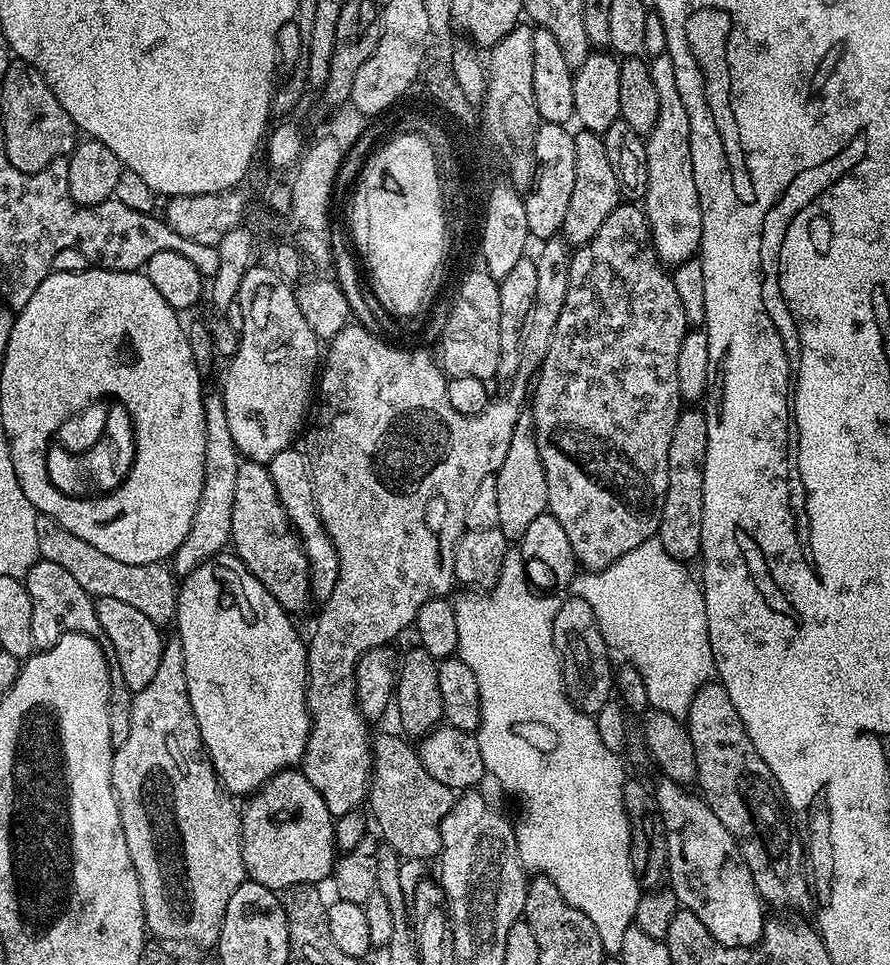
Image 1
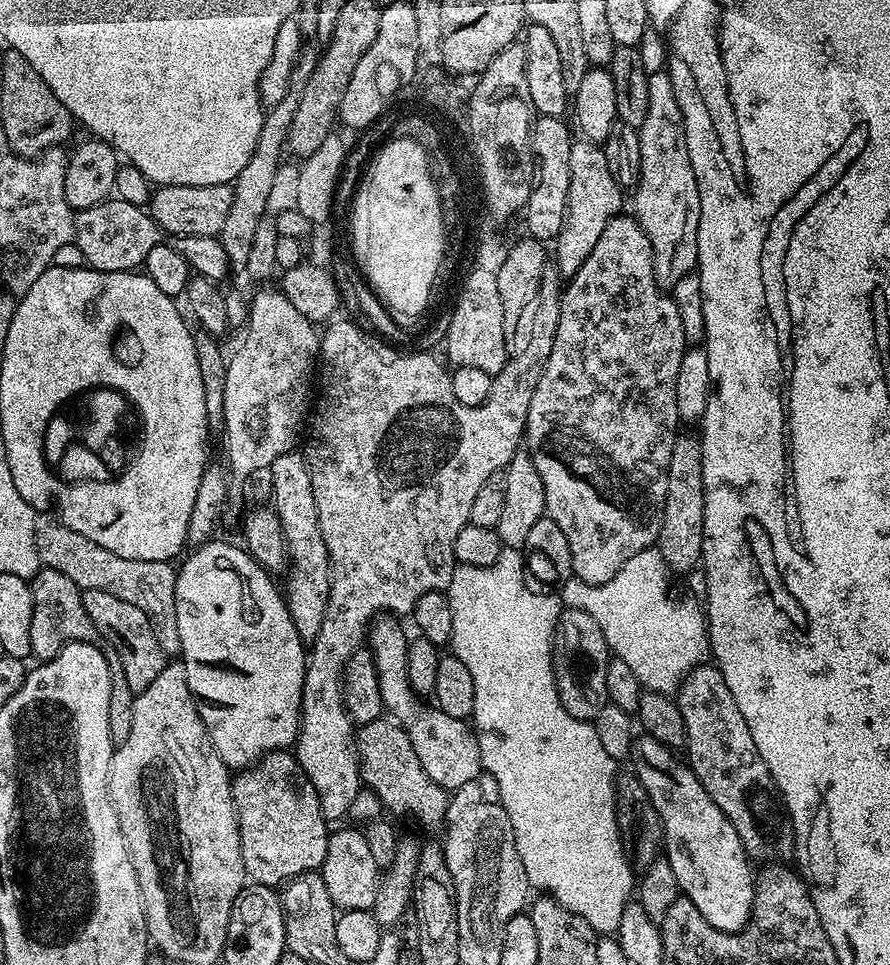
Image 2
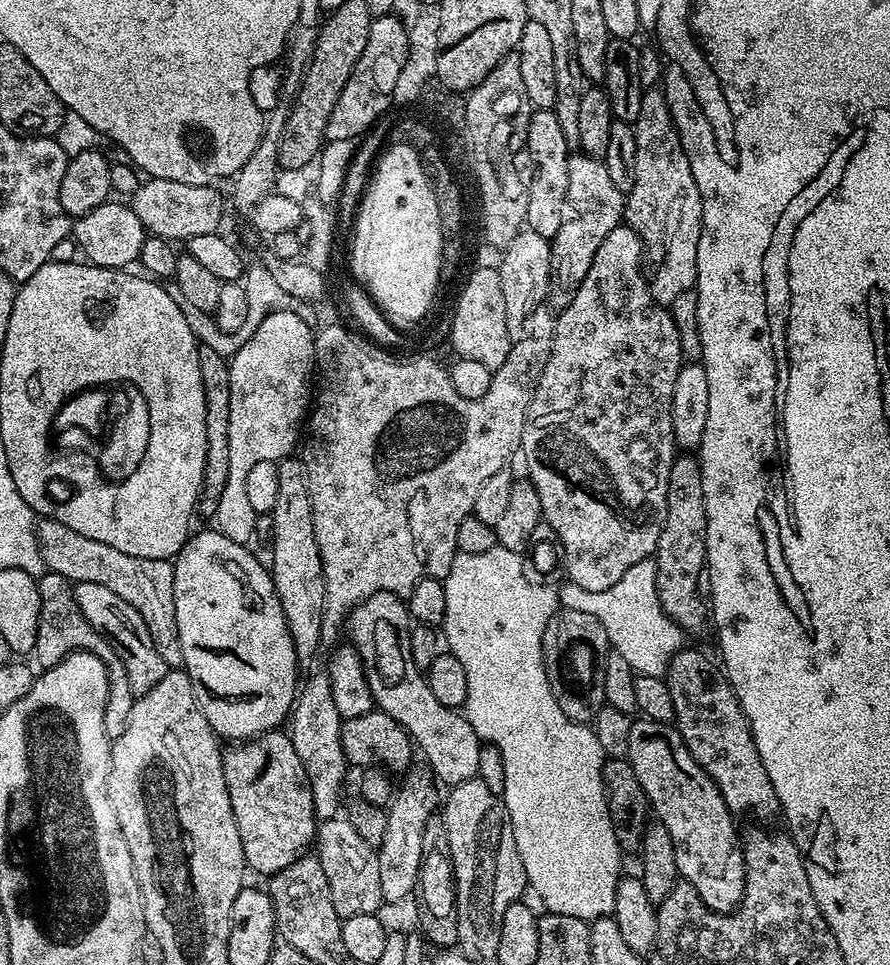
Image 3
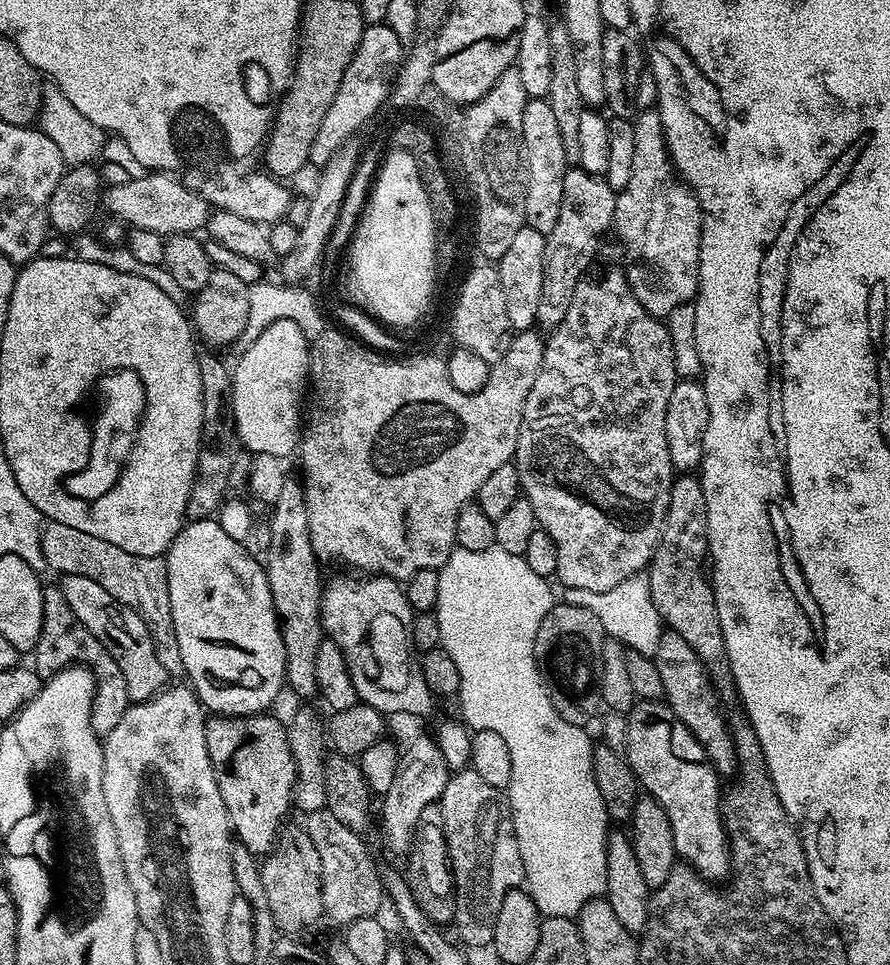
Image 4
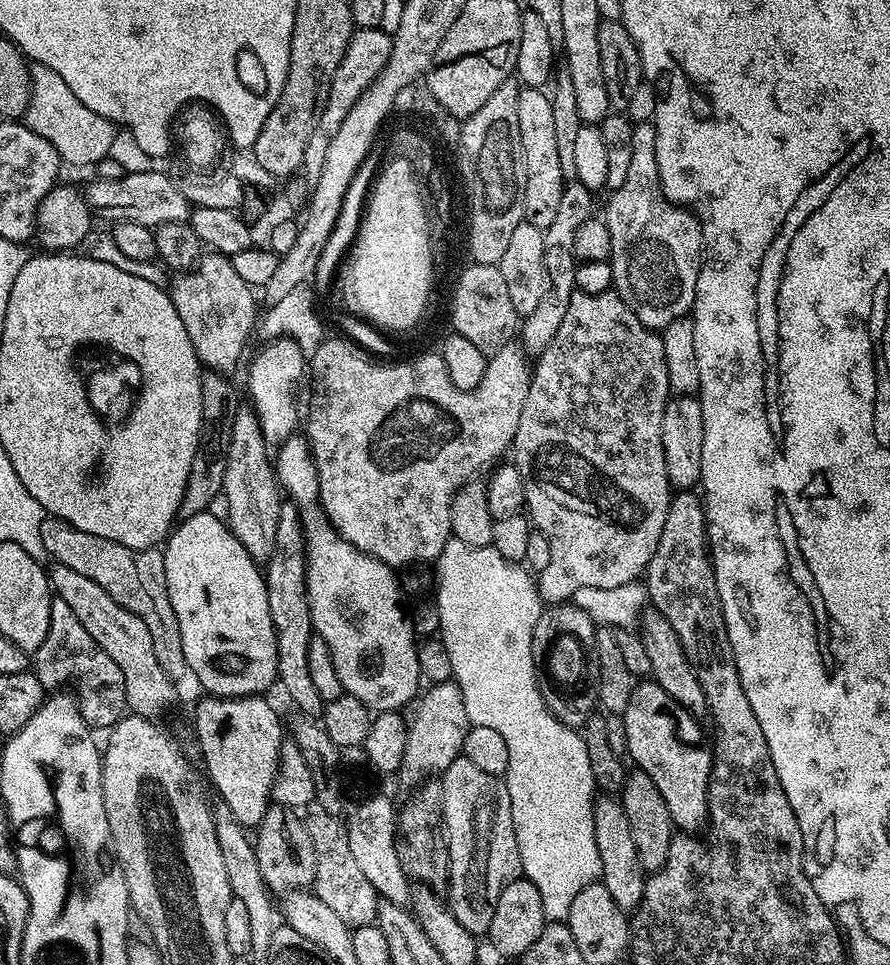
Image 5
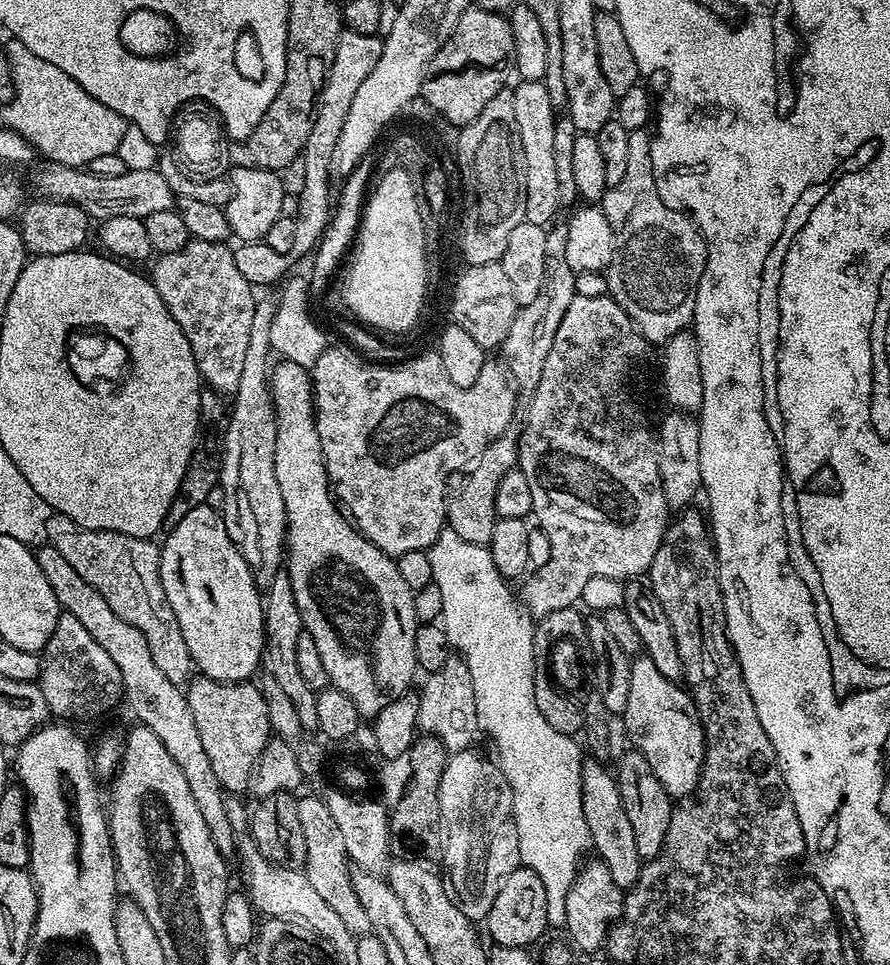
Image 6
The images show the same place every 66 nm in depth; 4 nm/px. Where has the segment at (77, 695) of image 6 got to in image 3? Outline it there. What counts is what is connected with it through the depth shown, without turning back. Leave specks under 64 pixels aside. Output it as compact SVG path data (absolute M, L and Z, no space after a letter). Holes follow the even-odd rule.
M45 571L44 575L37 579L36 585L40 609L38 610L38 638L34 642L34 660L37 660L35 663L37 665L40 663L39 667L46 669L54 667L60 660L65 660L72 652L94 654L94 658L98 658L98 662L106 666L108 679L108 697L104 707L106 734L109 741L122 738L130 722L130 710L137 698L130 690L130 678L126 678L126 666L122 666L122 658L118 658L110 642L106 642L106 638L102 638L102 634L98 634L98 630L94 630L90 622L86 622L86 614L78 610L78 598L74 598L73 581L62 574Z

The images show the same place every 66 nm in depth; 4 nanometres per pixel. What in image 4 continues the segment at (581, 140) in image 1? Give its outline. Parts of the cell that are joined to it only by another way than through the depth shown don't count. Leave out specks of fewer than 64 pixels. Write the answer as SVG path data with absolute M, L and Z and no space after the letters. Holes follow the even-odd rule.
M579 166L569 167L562 186L562 210L558 210L558 222L554 230L547 232L544 241L544 285L536 315L541 329L554 329L560 325L562 318L566 318L574 290L585 279L587 272L584 271L591 266L604 231L612 228L616 194L603 176L590 174Z

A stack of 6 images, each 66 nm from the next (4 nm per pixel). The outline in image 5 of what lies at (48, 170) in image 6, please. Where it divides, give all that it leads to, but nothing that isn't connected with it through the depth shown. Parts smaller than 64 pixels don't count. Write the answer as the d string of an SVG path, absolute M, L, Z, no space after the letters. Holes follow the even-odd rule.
M125 171L122 178L106 178L105 180L93 179L93 184L86 188L88 204L97 217L111 222L138 222L142 226L155 230L160 224L166 222L185 222L190 216L188 199L174 186L174 182L168 177L167 171L160 172L132 172Z

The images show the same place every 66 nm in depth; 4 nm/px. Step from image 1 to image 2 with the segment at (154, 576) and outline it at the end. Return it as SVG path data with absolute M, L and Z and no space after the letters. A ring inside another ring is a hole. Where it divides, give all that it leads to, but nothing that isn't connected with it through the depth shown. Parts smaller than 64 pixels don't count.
M37 514L34 518L34 546L38 546L38 558L43 567L66 574L66 578L70 578L70 582L77 584L80 589L106 590L106 594L114 594L114 598L122 598L122 602L130 602L130 606L141 608L146 618L150 618L150 630L154 630L154 638L158 638L158 646L164 651L165 657L180 656L176 613L177 569L169 561L138 562L134 558L118 558L118 554L98 546L98 542L90 542L90 538L78 534L78 530L70 530L65 524L61 524L55 514Z

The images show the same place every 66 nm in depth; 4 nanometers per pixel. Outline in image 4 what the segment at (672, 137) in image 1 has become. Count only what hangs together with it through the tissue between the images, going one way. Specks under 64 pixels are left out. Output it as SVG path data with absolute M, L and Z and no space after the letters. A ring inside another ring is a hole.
M644 110L632 120L634 126L634 163L630 182L616 194L612 228L620 235L624 247L622 267L628 278L628 285L642 302L644 309L657 318L666 318L674 306L689 303L700 286L700 225L702 213L700 203L692 189L680 179L676 167L672 165L672 155L668 152L666 134L659 111Z

